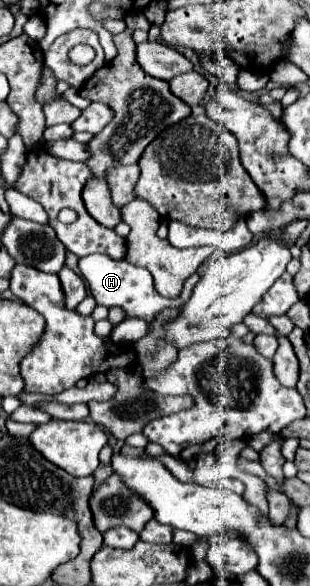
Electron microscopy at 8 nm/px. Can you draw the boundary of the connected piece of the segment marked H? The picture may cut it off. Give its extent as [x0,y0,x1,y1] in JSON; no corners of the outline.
[80,255,200,327]

